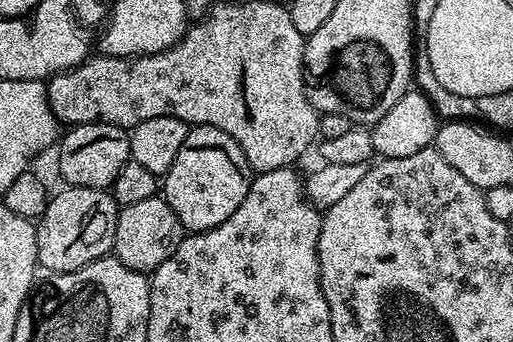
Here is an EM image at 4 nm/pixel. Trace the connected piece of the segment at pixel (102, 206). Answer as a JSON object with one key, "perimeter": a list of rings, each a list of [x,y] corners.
{"perimeter":[[[66,185],[63,188],[59,195],[51,194],[50,204],[36,223],[38,265],[46,273],[72,273],[84,269],[84,265],[107,258],[114,250],[120,208],[113,194],[109,190],[87,187]]]}

